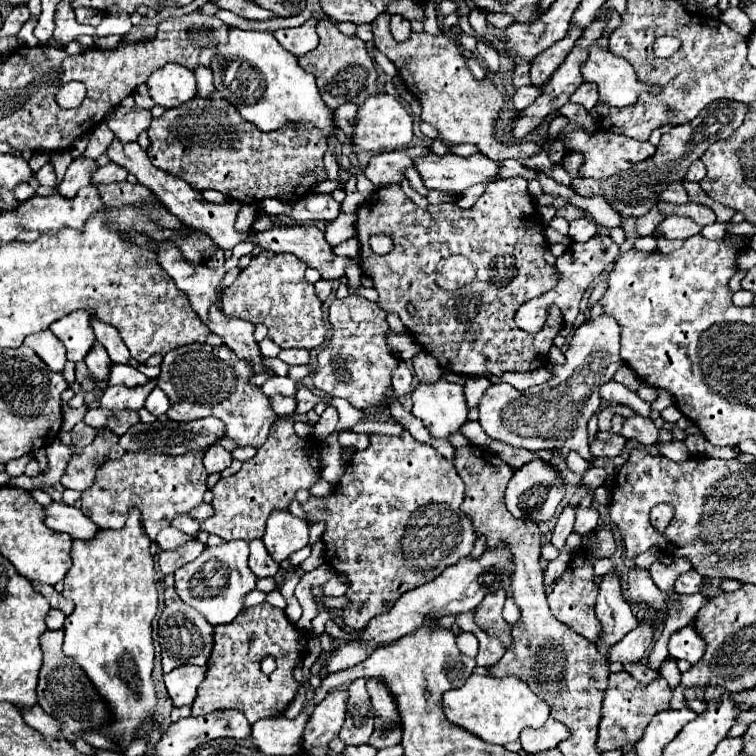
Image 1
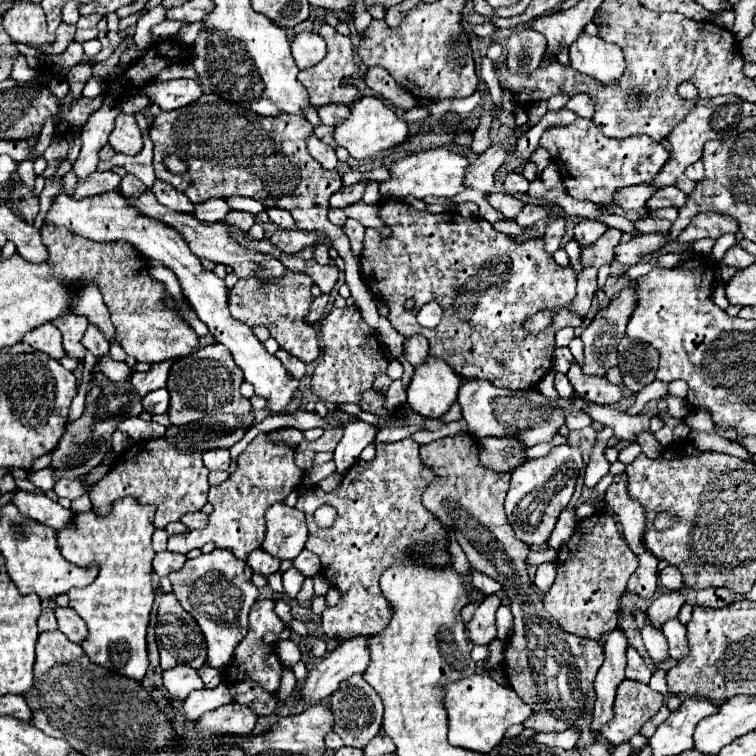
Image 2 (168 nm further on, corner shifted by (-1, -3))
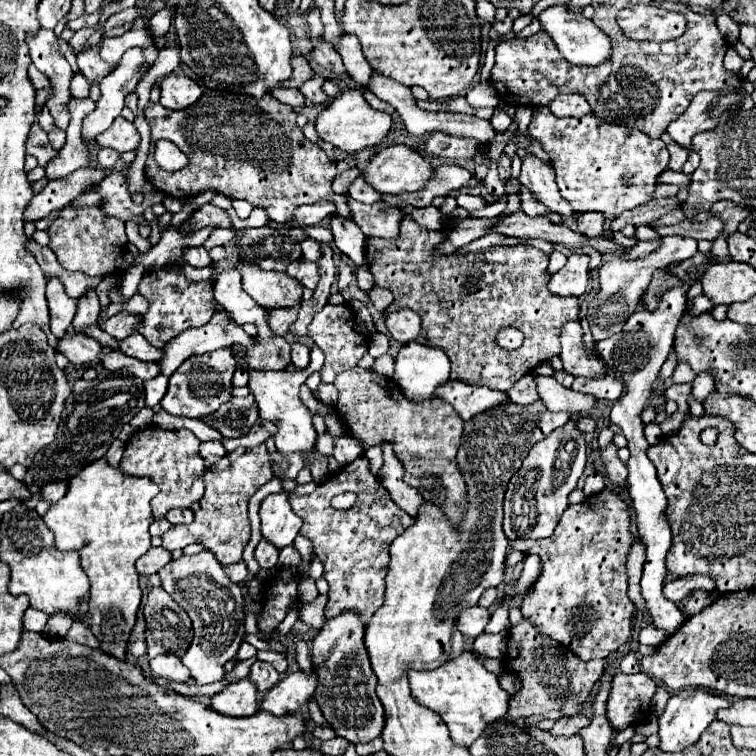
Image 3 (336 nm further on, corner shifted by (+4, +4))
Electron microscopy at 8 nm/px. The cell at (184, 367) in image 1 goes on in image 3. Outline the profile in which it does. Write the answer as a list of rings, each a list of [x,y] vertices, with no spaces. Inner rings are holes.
[[[229,347],[211,351],[211,353],[203,353],[203,355],[193,355],[187,361],[183,361],[179,365],[179,369],[169,377],[169,387],[167,387],[167,395],[163,397],[161,407],[177,417],[205,417],[213,411],[217,411],[223,403],[231,401],[231,377],[237,369],[237,363],[233,359],[233,353]]]

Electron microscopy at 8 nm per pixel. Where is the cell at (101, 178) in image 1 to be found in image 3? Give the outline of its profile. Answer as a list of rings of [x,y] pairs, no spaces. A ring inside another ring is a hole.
[[[85,167],[69,173],[67,177],[49,181],[37,195],[33,195],[31,203],[25,209],[25,221],[37,221],[47,217],[51,211],[65,207],[77,195],[85,193],[87,189],[95,187],[101,179],[105,179],[105,169]]]

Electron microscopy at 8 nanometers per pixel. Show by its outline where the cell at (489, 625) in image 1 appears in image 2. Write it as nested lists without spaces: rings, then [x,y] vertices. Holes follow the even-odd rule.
[[[496,594],[486,596],[486,600],[476,608],[472,620],[466,624],[468,638],[472,644],[490,644],[496,638],[496,610],[500,606],[500,598]]]

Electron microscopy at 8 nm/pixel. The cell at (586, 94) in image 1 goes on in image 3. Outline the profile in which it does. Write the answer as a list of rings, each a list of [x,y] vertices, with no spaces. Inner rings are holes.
[[[569,93],[569,95],[557,95],[553,103],[549,105],[551,111],[555,111],[557,117],[583,117],[591,113],[591,107],[587,99],[579,93]]]

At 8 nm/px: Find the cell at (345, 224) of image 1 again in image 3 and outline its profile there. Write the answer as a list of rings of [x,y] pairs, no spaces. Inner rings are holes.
[[[207,89],[197,103],[193,103],[191,107],[183,111],[173,111],[173,109],[169,111],[167,107],[159,103],[149,103],[145,107],[145,119],[151,127],[151,151],[147,155],[145,177],[157,191],[177,199],[191,199],[205,189],[215,189],[231,199],[247,199],[251,205],[265,207],[269,219],[277,223],[289,223],[297,207],[305,203],[317,203],[321,199],[335,201],[337,213],[343,217],[349,217],[347,197],[339,197],[331,189],[331,181],[337,175],[335,161],[331,161],[319,145],[305,139],[305,135],[295,123],[295,117],[297,117],[295,109],[277,101],[273,95],[251,99],[251,95],[227,93],[227,91],[215,91],[215,89]],[[159,139],[173,141],[189,157],[189,165],[183,171],[169,173],[155,163],[153,151]]]

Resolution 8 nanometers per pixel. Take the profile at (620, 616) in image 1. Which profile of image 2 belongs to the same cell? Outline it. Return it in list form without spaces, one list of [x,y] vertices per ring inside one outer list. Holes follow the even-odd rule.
[[[612,630],[604,636],[604,664],[598,670],[594,690],[596,690],[596,706],[592,714],[592,732],[598,734],[600,728],[612,720],[612,706],[618,684],[625,679],[627,665],[626,651],[628,641],[622,630]]]

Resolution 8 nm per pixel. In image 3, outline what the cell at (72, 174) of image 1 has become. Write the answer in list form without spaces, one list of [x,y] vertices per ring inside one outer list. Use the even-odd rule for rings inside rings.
[[[131,47],[121,57],[121,63],[117,65],[117,69],[99,81],[101,97],[97,101],[97,107],[83,119],[81,137],[85,143],[93,141],[99,133],[111,127],[113,119],[125,107],[123,103],[125,95],[135,91],[135,85],[143,71],[145,71],[143,53],[139,47]]]

